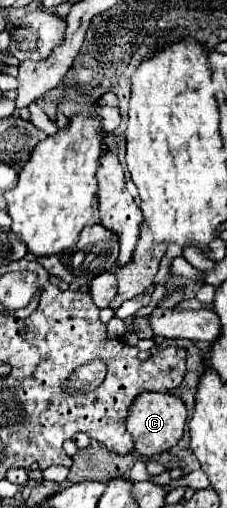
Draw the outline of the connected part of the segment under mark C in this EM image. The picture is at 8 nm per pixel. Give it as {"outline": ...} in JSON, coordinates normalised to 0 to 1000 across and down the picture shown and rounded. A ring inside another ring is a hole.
{"outline":[[[626,772],[599,780],[599,787],[564,799],[564,819],[555,819],[555,843],[590,862],[590,886],[634,902],[670,906],[678,898],[749,886],[767,874],[811,854],[819,839],[819,799],[802,795],[793,783],[758,776],[714,776],[714,772]]]}

